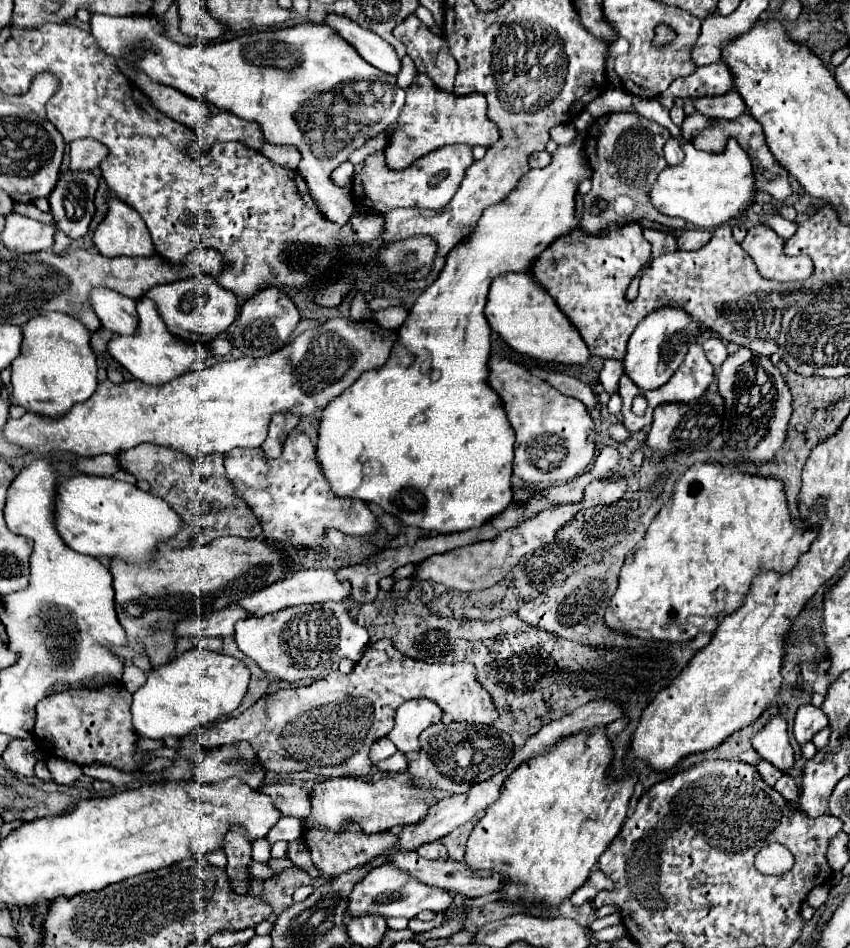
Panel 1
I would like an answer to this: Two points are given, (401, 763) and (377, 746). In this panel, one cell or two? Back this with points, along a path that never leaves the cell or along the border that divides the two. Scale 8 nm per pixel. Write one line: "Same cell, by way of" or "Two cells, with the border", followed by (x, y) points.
Two cells, with the border (375, 768), (377, 762), (392, 757), (397, 750)

